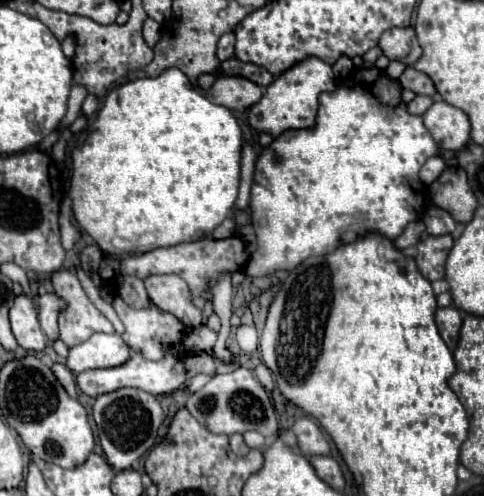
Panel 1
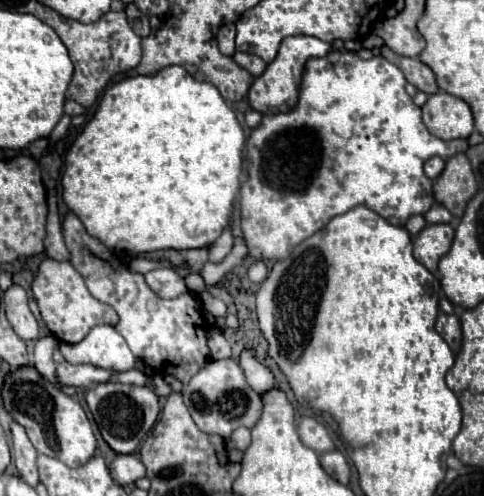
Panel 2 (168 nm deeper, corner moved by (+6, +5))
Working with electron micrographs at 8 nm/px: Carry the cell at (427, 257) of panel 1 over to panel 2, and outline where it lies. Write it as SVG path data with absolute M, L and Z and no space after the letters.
M448 223L426 225L414 239L414 257L432 273L438 269L440 257L450 251L454 239L454 229Z

